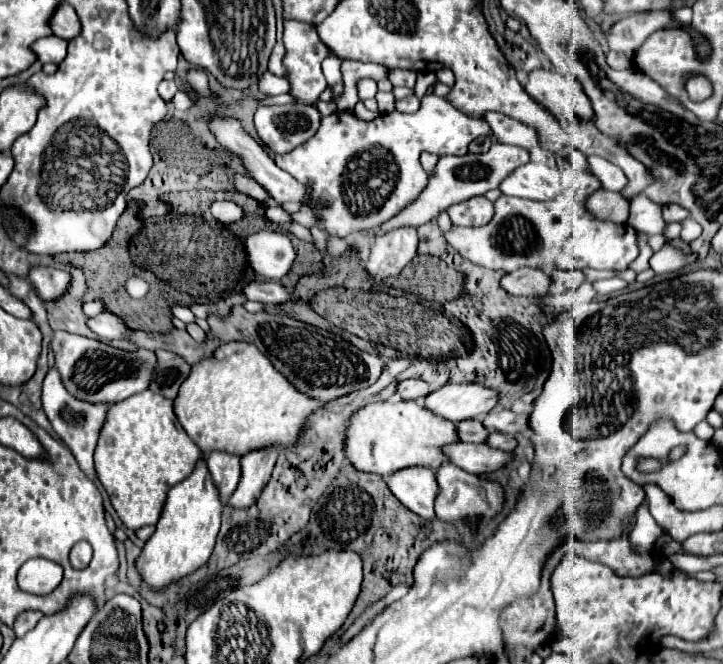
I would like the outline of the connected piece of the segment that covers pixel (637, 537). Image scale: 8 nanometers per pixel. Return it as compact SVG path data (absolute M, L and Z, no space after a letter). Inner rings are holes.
M647 499L641 504L641 510L637 514L637 524L635 528L629 532L629 542L633 552L637 554L647 554L653 550L655 540L663 534L663 530L659 530L657 522L651 518Z

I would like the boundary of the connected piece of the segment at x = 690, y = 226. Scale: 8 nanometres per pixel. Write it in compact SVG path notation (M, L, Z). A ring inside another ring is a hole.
M691 216L685 218L685 220L681 220L681 240L683 242L695 240L699 234L701 234L701 226Z

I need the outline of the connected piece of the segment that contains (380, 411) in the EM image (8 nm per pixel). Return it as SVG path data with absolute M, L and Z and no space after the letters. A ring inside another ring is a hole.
M415 400L369 402L351 414L345 426L345 458L361 472L389 476L407 466L431 466L437 470L443 462L441 446L457 442L457 426L437 418Z

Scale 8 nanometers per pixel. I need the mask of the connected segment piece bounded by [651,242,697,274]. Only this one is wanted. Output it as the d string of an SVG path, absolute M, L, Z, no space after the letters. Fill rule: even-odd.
M665 242L665 246L663 246L659 252L653 254L653 258L651 258L651 268L653 268L657 274L677 272L677 270L681 270L685 264L694 262L696 259L697 254L683 254L681 250L677 250L677 248L673 248L669 242Z

